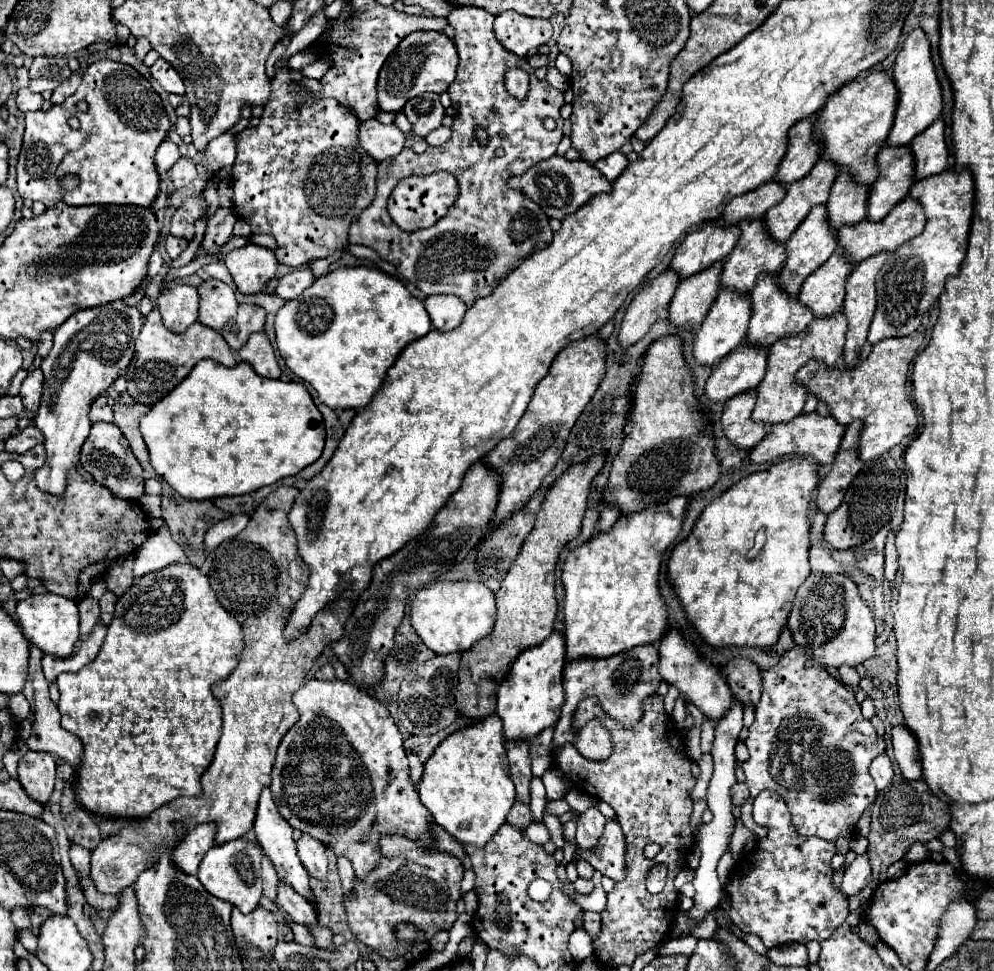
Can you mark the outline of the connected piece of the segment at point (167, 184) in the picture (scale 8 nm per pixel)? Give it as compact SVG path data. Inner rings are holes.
M181 157L173 169L161 177L161 191L169 191L169 189L181 189L181 187L187 187L195 181L197 177L196 165L191 159L185 159Z

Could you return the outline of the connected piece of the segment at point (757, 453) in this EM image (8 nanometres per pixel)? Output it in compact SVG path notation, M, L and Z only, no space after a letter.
M817 413L799 415L789 423L771 425L769 433L763 437L763 441L751 449L751 461L753 463L769 463L777 457L799 453L801 457L811 457L819 465L827 465L827 463L833 463L833 457L841 443L843 431L845 431L845 427L839 425L833 417L819 417Z

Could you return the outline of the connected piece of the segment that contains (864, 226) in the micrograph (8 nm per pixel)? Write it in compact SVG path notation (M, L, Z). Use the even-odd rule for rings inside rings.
M905 197L903 201L897 203L897 207L891 209L891 213L883 219L883 221L877 221L877 223L871 223L871 221L861 221L857 225L851 225L851 227L841 227L839 233L837 233L837 243L839 247L845 249L843 257L849 261L849 263L861 263L877 253L883 253L883 251L895 251L899 249L905 241L917 237L925 227L925 213L921 209L921 205L917 201L913 201L911 197Z

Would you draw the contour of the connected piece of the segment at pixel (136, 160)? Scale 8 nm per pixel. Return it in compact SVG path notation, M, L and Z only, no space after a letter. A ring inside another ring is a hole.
M99 59L89 65L89 69L83 75L83 81L73 93L73 97L67 97L61 105L53 105L51 109L25 113L25 137L21 155L17 161L17 189L23 199L41 201L45 207L55 207L57 201L65 201L67 205L137 205L149 209L151 203L159 195L159 173L155 169L153 157L155 149L165 141L169 133L171 121L165 113L165 107L161 103L159 93L153 89L153 85L131 65L115 63L111 59ZM87 99L89 109L77 111L77 101ZM69 119L79 119L79 129L73 129L69 125ZM75 173L81 177L81 185L73 191L61 193L57 187L57 181L67 175Z

